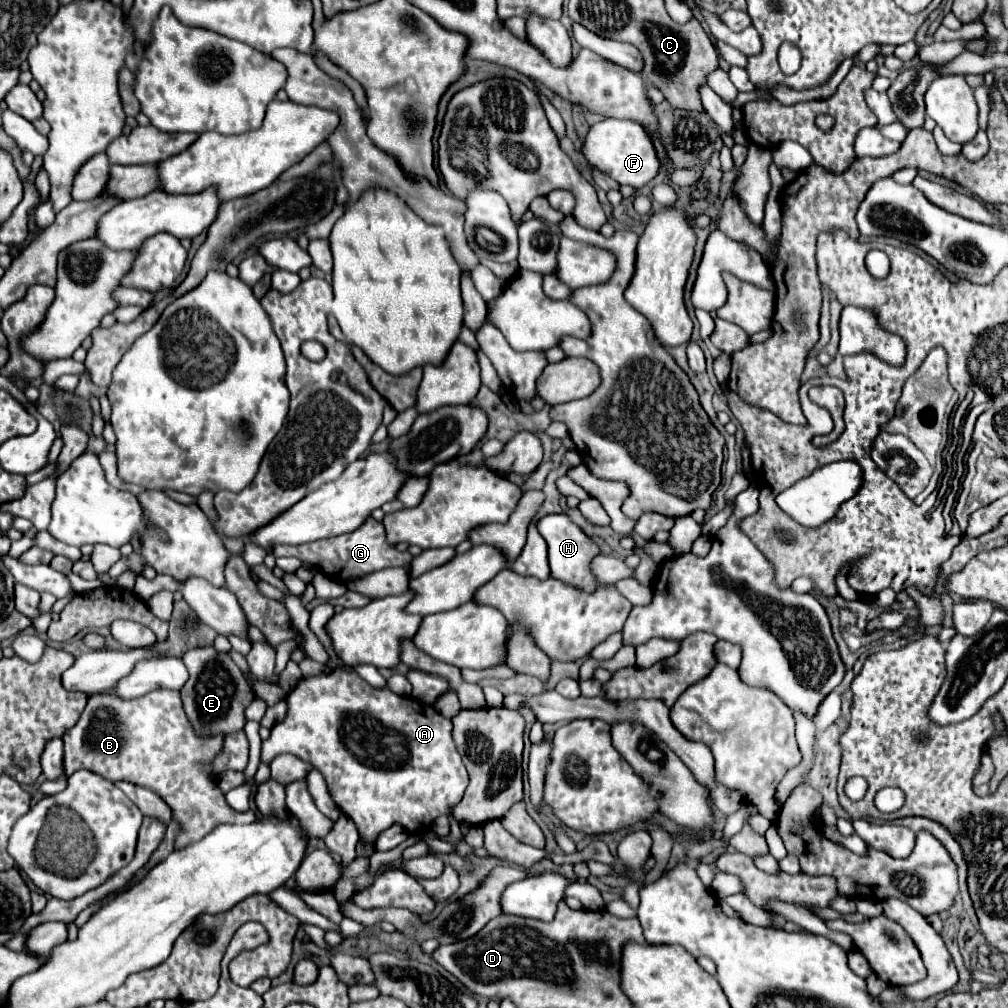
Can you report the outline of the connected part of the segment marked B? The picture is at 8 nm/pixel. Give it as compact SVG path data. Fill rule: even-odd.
M154 690L146 696L124 700L116 694L92 694L88 698L88 704L80 716L80 720L64 734L64 772L66 776L74 774L76 770L92 770L112 782L126 780L136 786L148 788L156 792L172 810L174 822L178 822L180 830L176 832L174 850L188 846L194 840L204 838L220 824L252 824L256 822L256 812L238 812L228 806L224 792L216 786L218 778L214 774L212 762L220 754L224 746L226 734L218 736L198 736L192 730L192 724L188 722L188 716L184 714L180 692L174 690Z

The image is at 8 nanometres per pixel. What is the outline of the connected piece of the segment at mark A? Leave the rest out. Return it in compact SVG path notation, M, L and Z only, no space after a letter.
M332 670L328 676L308 676L308 678L302 678L298 684L296 684L296 690L292 690L288 696L286 696L286 702L288 702L288 714L286 718L276 724L270 732L270 738L266 742L262 742L262 762L264 764L270 764L272 758L280 756L280 754L294 754L298 756L300 760L308 762L312 768L316 768L326 784L328 784L328 792L332 796L332 800L336 802L336 806L348 814L348 818L354 820L358 832L360 832L360 840L368 842L368 844L374 844L378 834L386 828L390 828L392 824L400 824L404 826L408 832L424 832L432 826L432 822L446 814L452 806L456 806L468 786L468 772L462 764L462 758L454 746L454 740L452 740L452 722L448 718L444 718L440 712L436 712L432 706L422 706L422 702L414 700L414 698L408 698L408 696L398 696L394 694L392 690L388 688L374 688L370 686L366 680L362 680L356 672L352 674L346 674L342 670Z

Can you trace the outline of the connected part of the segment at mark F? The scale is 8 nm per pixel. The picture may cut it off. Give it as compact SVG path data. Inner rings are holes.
M606 118L594 124L586 136L582 152L590 166L596 166L598 170L614 178L618 184L628 184L636 190L644 188L660 170L660 160L652 136L648 134L648 130L644 130L644 126L632 120Z

